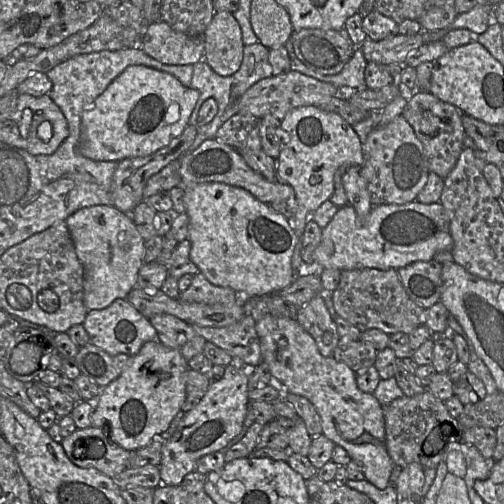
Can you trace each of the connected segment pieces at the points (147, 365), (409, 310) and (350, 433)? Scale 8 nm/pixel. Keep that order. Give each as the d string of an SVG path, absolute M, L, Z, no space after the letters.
M158 340L145 343L139 353L131 357L130 365L122 374L107 386L101 387L97 406L91 415L92 426L106 428L109 439L129 451L136 451L153 440L160 440L160 434L169 428L185 402L188 368L188 362L179 351L162 345Z
M361 268L341 271L339 285L332 291L332 302L337 314L361 332L376 328L388 335L396 332L409 335L425 321L425 309L408 296L396 269Z
M267 313L257 320L256 331L262 361L268 364L271 374L281 381L282 392L307 398L321 418L323 435L348 452L351 459L362 467L367 481L378 489L386 488L393 462L385 444L383 406L377 398L358 388L356 373L345 363L323 356L314 338L296 319Z

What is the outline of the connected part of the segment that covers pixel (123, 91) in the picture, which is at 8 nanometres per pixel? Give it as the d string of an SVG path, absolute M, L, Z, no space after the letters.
M143 65L128 66L82 112L79 152L94 161L114 162L151 155L183 133L198 98L199 92L196 89L183 86L167 72Z

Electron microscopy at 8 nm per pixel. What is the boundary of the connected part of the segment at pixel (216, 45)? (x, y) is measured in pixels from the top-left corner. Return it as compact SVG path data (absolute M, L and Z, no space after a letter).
M215 12L203 34L203 60L221 76L238 71L243 60L242 32L233 14Z

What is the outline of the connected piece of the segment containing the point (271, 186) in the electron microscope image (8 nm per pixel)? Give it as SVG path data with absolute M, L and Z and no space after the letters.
M207 139L194 151L183 154L180 158L179 173L183 187L196 186L197 184L208 182L224 183L243 188L266 204L285 201L288 205L288 210L295 216L297 203L295 191L290 185L282 183L280 180L269 181L265 179L246 164L237 150L216 139Z

